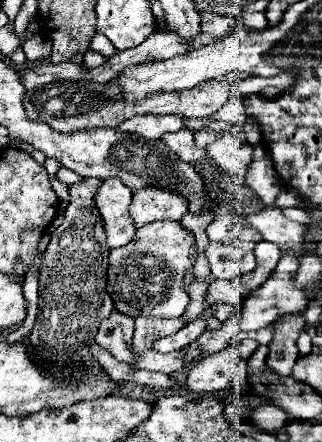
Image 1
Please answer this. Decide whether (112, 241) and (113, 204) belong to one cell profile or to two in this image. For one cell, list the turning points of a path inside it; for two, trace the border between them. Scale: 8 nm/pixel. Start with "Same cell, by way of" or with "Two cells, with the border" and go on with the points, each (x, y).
Same cell, by way of (112, 222)

